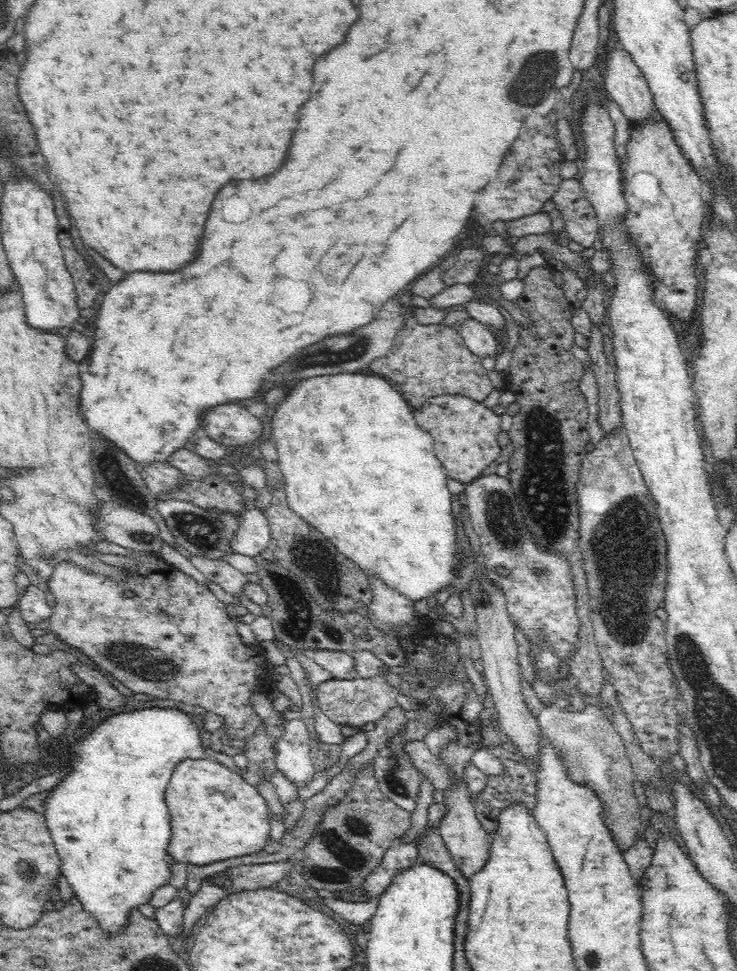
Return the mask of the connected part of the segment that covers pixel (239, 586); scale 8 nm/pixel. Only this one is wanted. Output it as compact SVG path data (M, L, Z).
M192 555L188 557L192 565L194 565L208 581L214 581L231 595L235 595L236 597L240 596L244 590L244 586L247 584L244 573L239 572L223 559L211 560L211 558L208 557Z

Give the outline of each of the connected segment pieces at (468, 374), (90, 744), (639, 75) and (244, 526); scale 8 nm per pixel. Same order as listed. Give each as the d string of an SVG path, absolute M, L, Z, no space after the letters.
M408 314L406 326L398 332L398 338L394 340L390 351L388 357L374 360L370 368L374 374L390 380L413 409L420 408L430 398L444 396L445 393L471 397L482 404L494 390L488 375L490 371L482 363L483 358L474 355L466 347L464 337L458 331L442 323L422 326Z
M155 707L134 710L134 712L115 713L106 717L97 726L94 726L90 734L86 734L80 741L71 744L71 749L66 746L58 746L53 751L54 768L52 770L65 770L64 776L58 780L55 787L50 790L43 804L46 817L46 825L48 825L54 846L61 860L60 872L66 875L69 883L73 886L75 894L81 901L84 910L92 914L94 922L100 926L103 934L108 934L109 938L115 938L120 935L124 928L129 915L139 908L141 904L146 904L152 898L152 893L160 886L168 884L170 880L170 871L168 870L168 862L172 860L167 853L167 846L172 839L171 814L166 804L166 786L168 780L172 778L172 774L176 765L186 759L204 760L210 757L209 750L204 747L202 739L202 717L192 712L184 711L182 708L161 708Z
M618 43L618 48L608 54L606 64L604 89L610 99L620 104L632 125L648 120L657 107L648 80L632 54Z
M249 507L240 520L238 530L229 540L233 553L256 558L269 546L272 529L260 508Z

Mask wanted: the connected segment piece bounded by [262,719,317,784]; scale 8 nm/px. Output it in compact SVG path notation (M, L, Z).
M298 720L288 722L283 734L272 744L272 752L262 752L262 762L275 762L277 770L283 771L295 782L310 782L317 770L312 763L310 733L306 724Z

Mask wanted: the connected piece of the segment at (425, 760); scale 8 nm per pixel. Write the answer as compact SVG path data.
M416 740L403 744L403 751L423 778L438 790L451 789L451 778L438 756L432 753L424 741Z

